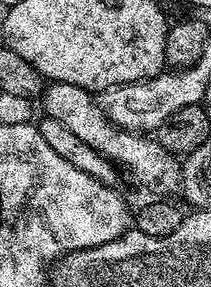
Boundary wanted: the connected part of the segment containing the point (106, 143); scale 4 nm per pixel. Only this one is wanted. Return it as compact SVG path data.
M55 81L44 86L39 104L45 108L44 116L63 123L63 127L70 129L78 139L83 139L87 147L108 157L118 166L123 165L129 169L139 184L146 185L149 189L157 188L161 192L158 194L161 195L173 195L178 192L181 167L173 154L168 153L152 136L141 131L121 129L115 123L111 123L111 119L102 111L96 96L90 90L75 87L75 83Z

